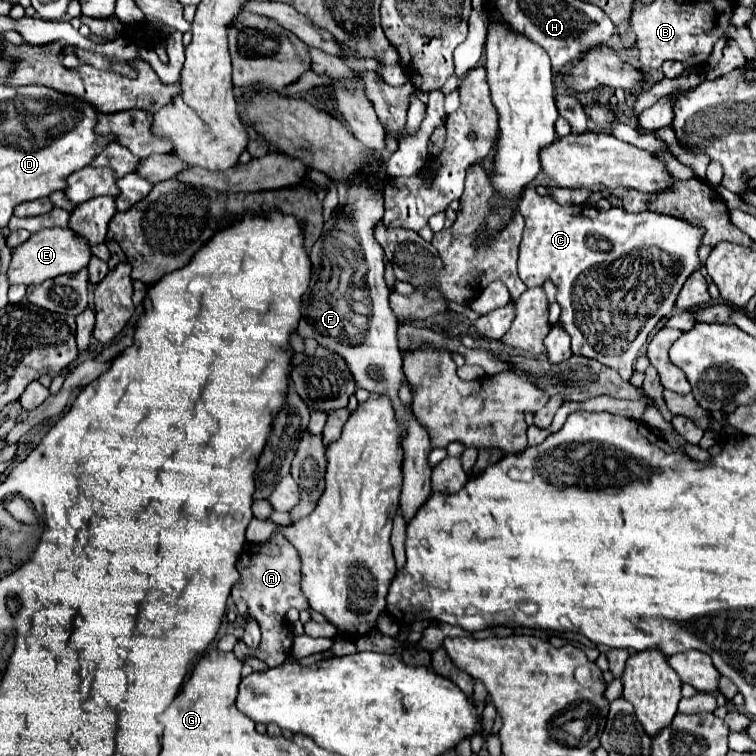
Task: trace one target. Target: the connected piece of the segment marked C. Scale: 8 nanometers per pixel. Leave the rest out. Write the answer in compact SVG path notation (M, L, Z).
M527 188L523 200L519 200L519 212L525 218L519 278L525 286L543 286L545 280L551 280L557 288L557 302L561 306L559 324L571 336L571 352L593 358L603 366L617 370L623 380L629 380L633 364L647 344L649 334L659 320L671 314L685 280L703 266L697 254L705 234L703 228L657 212L631 214L621 206L611 206L607 212L589 204L561 206L549 196L539 196L535 188Z

